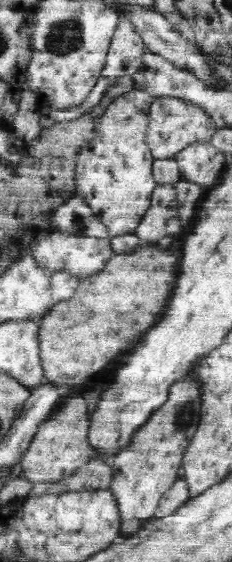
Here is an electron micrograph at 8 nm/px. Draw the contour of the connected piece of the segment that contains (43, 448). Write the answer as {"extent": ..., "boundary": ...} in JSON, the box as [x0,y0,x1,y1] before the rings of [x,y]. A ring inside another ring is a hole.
{"extent":[20,398,100,484],"boundary":[[[69,398],[59,412],[54,412],[43,424],[39,424],[20,463],[22,477],[33,484],[60,481],[70,477],[78,468],[100,459],[99,450],[89,442],[91,416],[89,422],[87,416],[89,416],[89,402],[85,398]]]}

